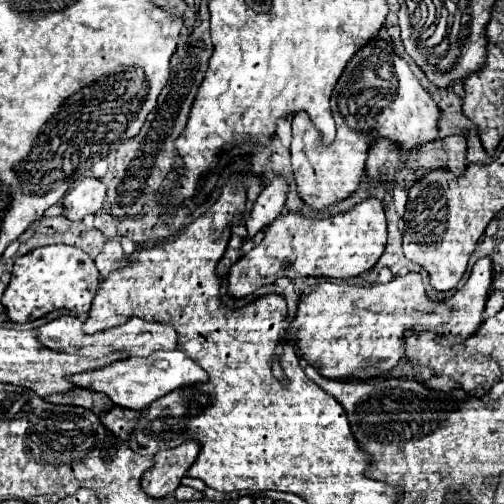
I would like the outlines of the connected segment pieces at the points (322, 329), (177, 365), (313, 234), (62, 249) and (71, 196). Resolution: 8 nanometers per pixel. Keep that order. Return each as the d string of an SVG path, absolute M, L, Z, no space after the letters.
M484 256L474 264L468 282L446 300L430 300L418 272L394 276L386 284L368 286L320 282L300 296L296 312L300 356L326 378L350 380L368 376L366 368L378 368L382 372L398 364L404 356L406 330L432 330L442 334L442 342L448 346L462 344L482 324L492 276L492 260L490 256Z
M172 350L172 352L154 352L146 358L126 358L118 360L110 366L82 372L78 376L70 376L76 386L104 392L114 404L122 408L132 408L132 410L146 410L154 400L180 390L184 386L192 386L198 382L208 382L208 374L194 364L182 350Z
M378 198L362 200L346 212L328 218L310 218L298 212L282 212L266 230L264 240L244 254L228 274L228 292L244 298L264 284L278 278L326 276L346 280L370 270L386 248L386 218L384 206Z
M50 244L34 248L32 252L18 256L12 268L12 280L2 296L8 318L14 322L36 320L52 310L70 310L72 314L88 314L96 292L96 266L86 252L68 244Z
M86 176L64 196L64 216L68 220L82 220L86 214L94 214L106 200L106 184L100 178Z

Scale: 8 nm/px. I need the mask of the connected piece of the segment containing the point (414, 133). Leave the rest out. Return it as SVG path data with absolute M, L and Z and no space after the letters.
M370 40L348 60L332 94L332 114L338 134L330 144L322 144L320 134L304 110L292 122L290 152L298 194L314 210L344 200L358 188L368 150L376 138L386 136L412 150L422 142L438 138L438 122L442 118L434 98L422 88L408 62L394 52L388 40Z

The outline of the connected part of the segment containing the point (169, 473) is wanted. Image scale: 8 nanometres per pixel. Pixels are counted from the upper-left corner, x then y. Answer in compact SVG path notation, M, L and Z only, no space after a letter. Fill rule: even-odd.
M184 442L176 448L162 450L154 456L154 466L142 476L142 488L148 496L166 496L172 494L178 486L182 476L194 464L200 452L198 442Z

